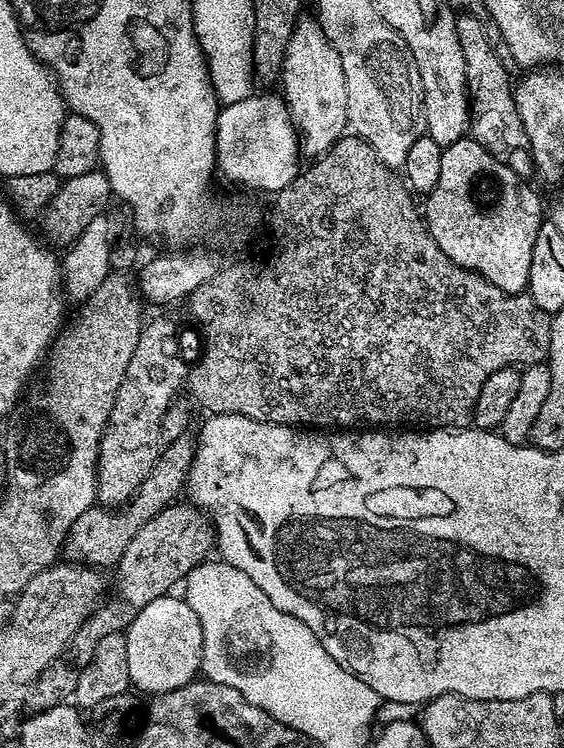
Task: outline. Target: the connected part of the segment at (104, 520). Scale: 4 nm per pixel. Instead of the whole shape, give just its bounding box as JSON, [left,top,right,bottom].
[63,434,196,569]

